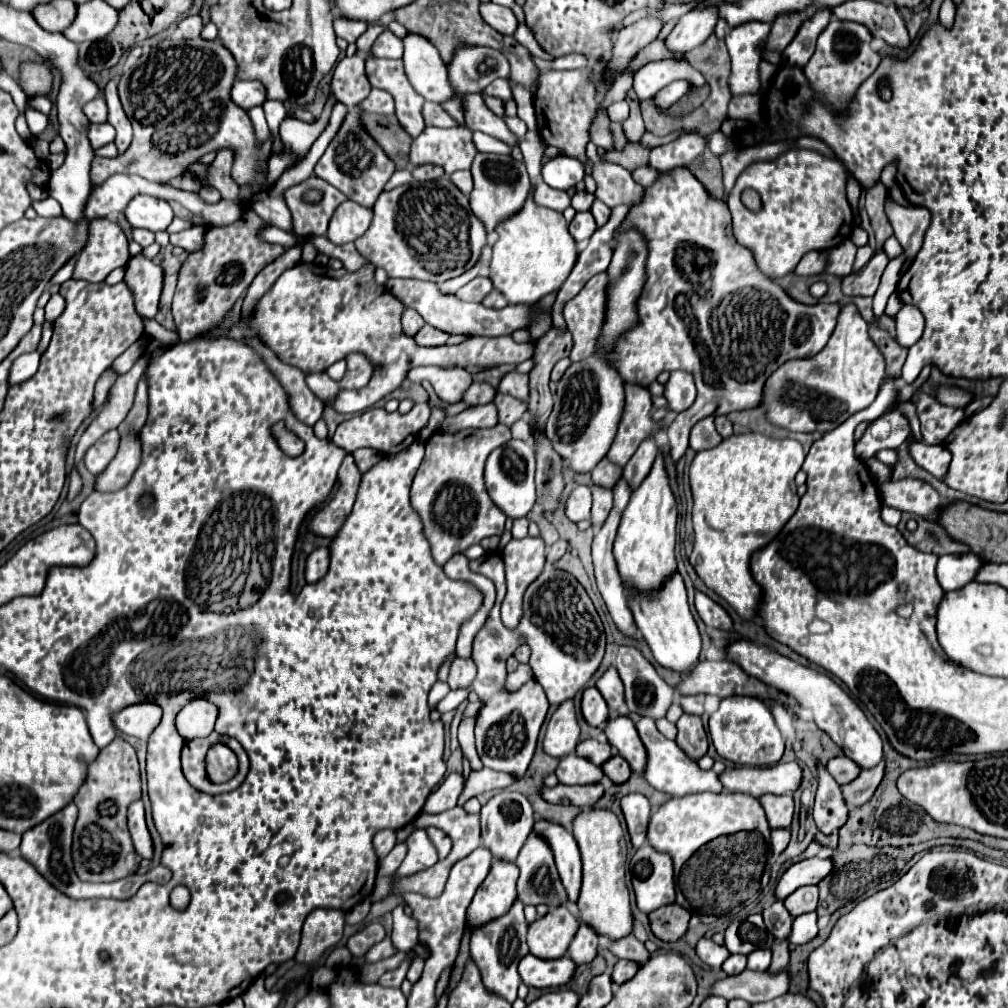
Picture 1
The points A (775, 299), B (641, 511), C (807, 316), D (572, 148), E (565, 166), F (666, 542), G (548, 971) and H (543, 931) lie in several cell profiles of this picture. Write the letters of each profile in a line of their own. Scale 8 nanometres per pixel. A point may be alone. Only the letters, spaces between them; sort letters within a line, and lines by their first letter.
A C
B F
D
E
G
H

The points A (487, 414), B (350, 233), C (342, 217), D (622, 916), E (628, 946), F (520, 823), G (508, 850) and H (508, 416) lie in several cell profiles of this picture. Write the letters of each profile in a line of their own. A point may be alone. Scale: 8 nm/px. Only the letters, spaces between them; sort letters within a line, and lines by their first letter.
A
B C
D
E
F G
H

